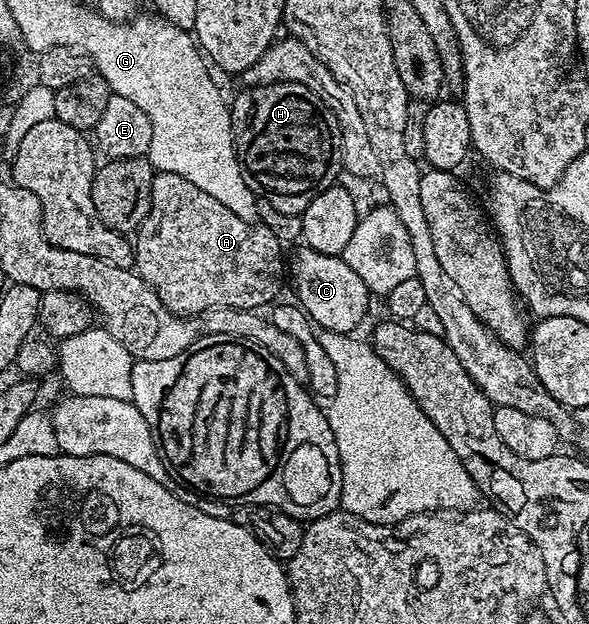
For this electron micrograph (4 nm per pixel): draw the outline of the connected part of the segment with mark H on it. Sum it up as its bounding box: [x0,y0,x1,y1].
[229,80,343,216]

